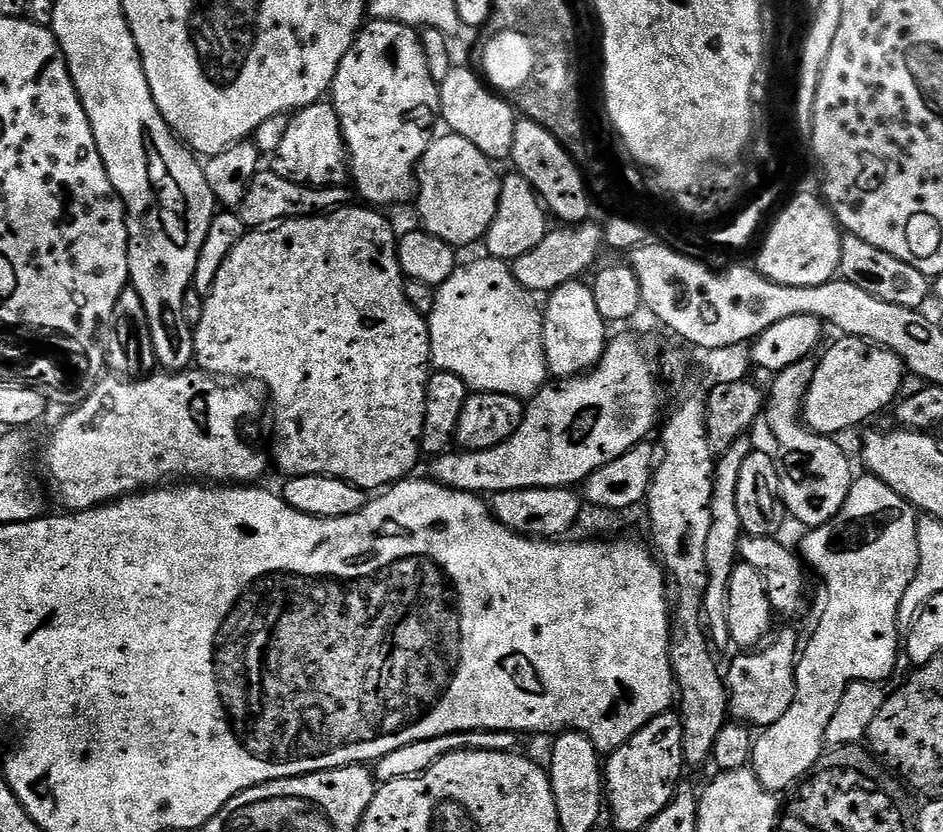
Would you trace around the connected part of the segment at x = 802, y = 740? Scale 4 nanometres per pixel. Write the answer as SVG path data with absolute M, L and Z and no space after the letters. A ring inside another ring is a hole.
M871 474L863 475L857 475L853 479L850 490L846 494L846 502L842 502L838 514L834 514L834 518L830 522L820 524L816 528L805 531L804 541L801 542L800 548L798 547L798 552L802 557L803 563L811 571L813 568L824 579L824 584L828 587L828 597L824 600L824 609L820 612L820 621L817 622L816 629L812 632L812 637L806 640L796 661L796 693L794 694L794 702L790 706L790 710L786 710L786 714L782 714L782 718L778 718L778 722L774 722L770 727L763 729L755 737L752 746L752 763L750 768L756 773L757 778L760 779L761 786L773 794L780 794L785 790L791 789L798 778L808 775L808 772L811 771L820 756L826 751L824 735L834 718L834 710L838 710L838 706L842 702L842 698L846 694L848 687L856 680L888 682L888 679L892 676L892 671L896 668L896 659L899 656L901 659L902 656L902 632L900 629L900 619L898 618L898 606L902 602L902 594L906 594L906 586L910 586L910 582L914 582L914 574L918 570L918 542L916 541L918 512L912 505L907 504L893 488L886 486L886 482L882 482L878 477Z

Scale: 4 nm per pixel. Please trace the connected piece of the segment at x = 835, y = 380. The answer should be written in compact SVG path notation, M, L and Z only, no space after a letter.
M857 336L836 339L840 340L834 341L828 349L825 347L824 357L819 357L814 370L814 382L810 382L802 409L802 420L806 427L819 436L829 438L839 437L839 432L866 423L871 416L878 415L883 408L891 409L897 403L900 387L906 375L903 360L890 349L882 348L879 344L870 344L866 340L859 340Z

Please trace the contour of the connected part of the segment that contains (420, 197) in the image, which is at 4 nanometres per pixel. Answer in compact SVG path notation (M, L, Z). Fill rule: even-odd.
M455 134L437 135L429 144L426 154L418 165L418 191L414 204L420 207L420 220L423 231L442 238L447 244L476 244L485 239L490 230L490 222L494 222L494 214L498 210L501 177L496 176L493 161L487 160L474 146L474 142L466 142L466 138Z

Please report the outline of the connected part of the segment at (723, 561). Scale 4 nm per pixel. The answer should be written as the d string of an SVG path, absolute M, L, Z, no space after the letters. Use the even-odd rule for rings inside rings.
M751 435L740 436L730 446L730 450L719 453L714 474L714 490L710 506L710 534L706 537L706 594L702 601L702 620L707 635L717 649L729 647L730 626L728 625L728 607L730 606L730 574L735 570L740 555L740 538L744 532L742 518L738 518L738 478L742 471L742 462L754 450ZM717 644L717 645L716 645Z

